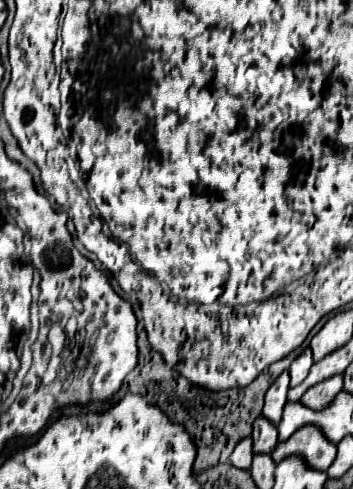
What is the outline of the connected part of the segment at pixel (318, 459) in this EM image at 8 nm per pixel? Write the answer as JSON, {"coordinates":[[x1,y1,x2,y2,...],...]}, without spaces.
{"coordinates":[[304,426,296,430,286,442,280,442,272,452,272,460,278,464,282,458,298,454,306,458,306,464,314,470,328,470,336,458,336,446,316,426]]}

